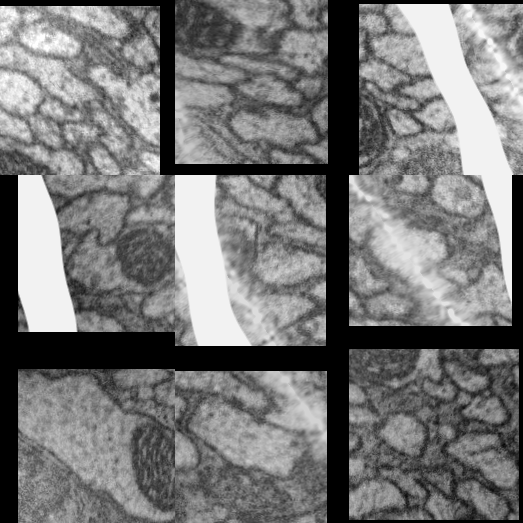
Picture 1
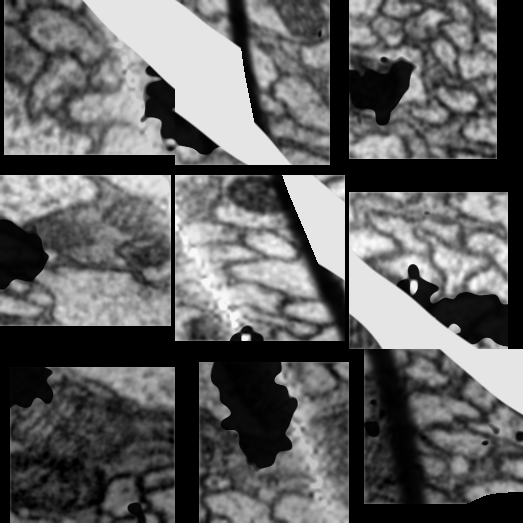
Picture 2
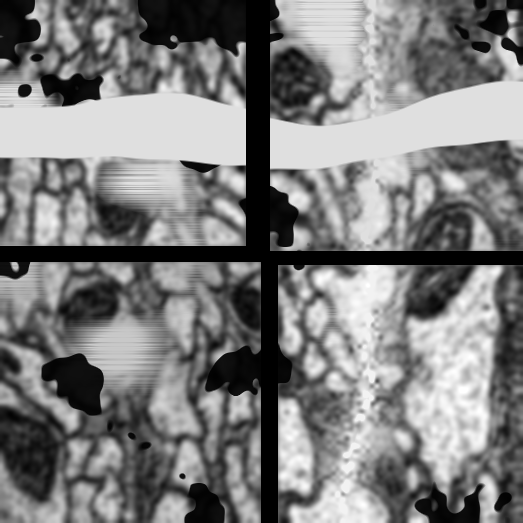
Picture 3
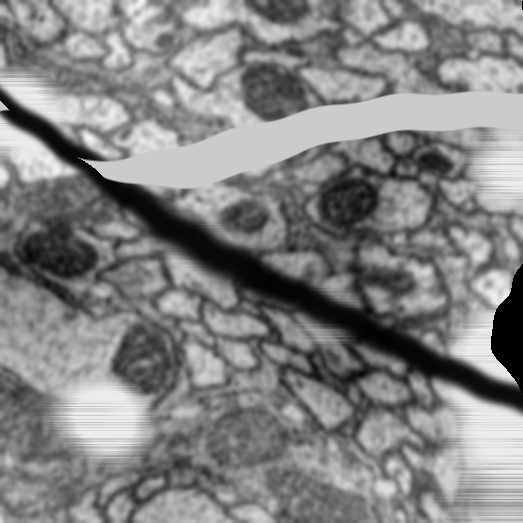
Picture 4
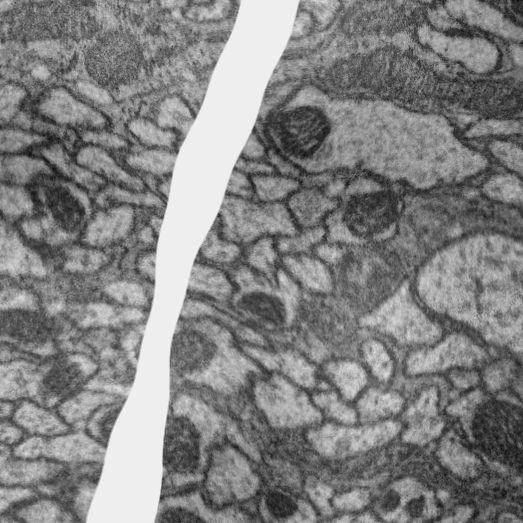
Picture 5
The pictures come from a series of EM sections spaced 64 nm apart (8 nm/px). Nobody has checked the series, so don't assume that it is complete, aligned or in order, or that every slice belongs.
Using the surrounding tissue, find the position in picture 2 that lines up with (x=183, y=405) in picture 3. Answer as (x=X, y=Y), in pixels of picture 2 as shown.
(x=220, y=0)

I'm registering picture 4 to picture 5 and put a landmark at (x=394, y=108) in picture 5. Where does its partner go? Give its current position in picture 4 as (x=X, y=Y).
(x=29, y=379)

